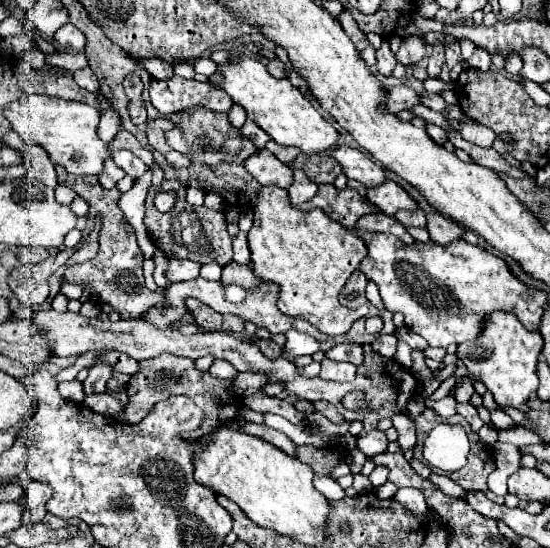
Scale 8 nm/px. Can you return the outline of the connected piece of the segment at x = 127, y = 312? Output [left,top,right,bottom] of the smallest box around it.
[55,165,163,319]

